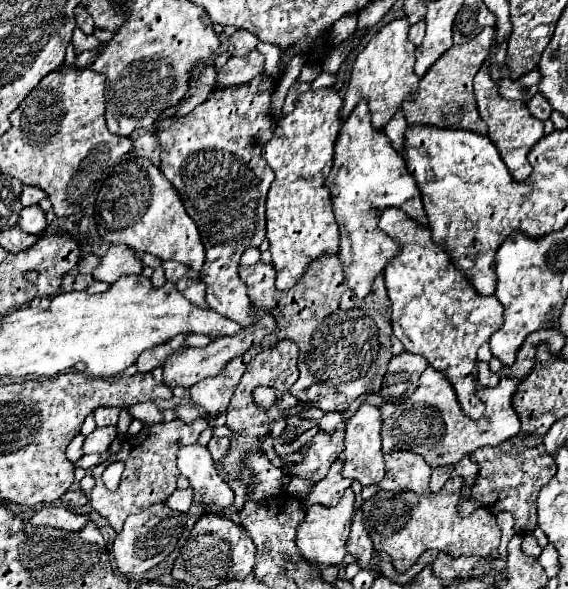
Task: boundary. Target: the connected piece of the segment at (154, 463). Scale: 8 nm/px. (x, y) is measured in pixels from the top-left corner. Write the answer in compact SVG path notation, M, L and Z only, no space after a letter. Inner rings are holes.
M201 416L191 424L185 424L181 420L173 420L173 422L163 422L163 424L153 424L153 426L145 426L141 430L139 436L128 436L122 443L120 451L111 456L106 462L99 464L93 468L93 478L97 480L95 488L89 494L89 502L91 506L109 520L111 528L115 532L119 532L123 528L123 522L129 514L137 514L153 504L161 504L167 502L167 498L177 490L177 478L179 478L179 470L177 470L177 458L175 454L181 450L181 446L185 444L195 444L199 434L207 428L207 420ZM116 461L125 461L125 472L121 478L121 484L117 488L117 492L109 492L101 480L101 474L107 466Z

